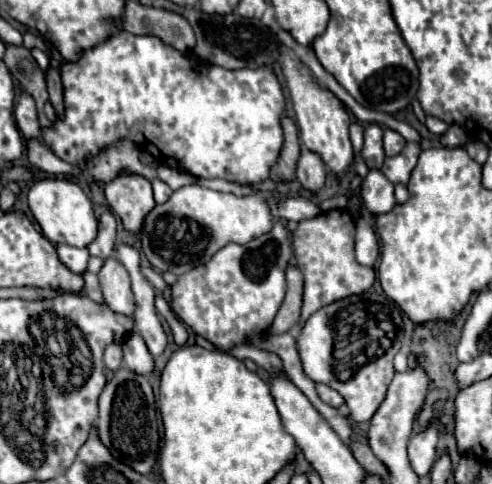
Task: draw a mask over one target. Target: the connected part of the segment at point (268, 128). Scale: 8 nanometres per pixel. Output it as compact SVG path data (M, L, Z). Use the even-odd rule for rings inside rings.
M120 32L110 40L82 52L78 62L62 66L66 116L56 120L54 128L42 128L42 138L50 150L64 162L80 164L84 156L96 156L100 150L116 142L116 138L134 140L134 130L142 134L144 148L162 164L200 178L224 178L240 184L264 182L276 164L284 136L280 120L286 116L282 86L272 68L224 70L200 62L194 56L184 58L170 46L152 36L134 36Z

